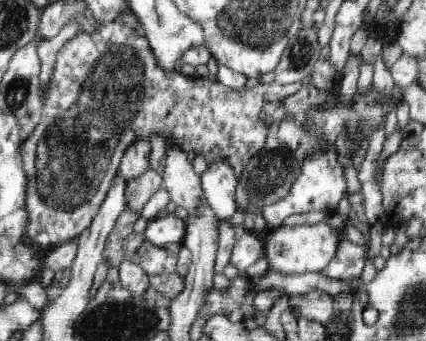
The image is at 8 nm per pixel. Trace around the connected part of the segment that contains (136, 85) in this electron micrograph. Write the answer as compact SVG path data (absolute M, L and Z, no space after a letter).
M121 21L100 22L98 28L92 32L83 32L83 30L80 29L72 38L69 38L57 52L52 71L53 75L51 75L51 81L49 81L49 84L51 84L49 85L49 93L45 95L45 99L42 101L43 113L41 115L41 121L37 123L37 127L33 129L33 133L27 137L27 141L23 141L21 147L19 147L19 150L21 150L19 154L21 154L21 158L23 158L23 168L27 176L24 206L25 212L27 212L27 218L29 218L29 225L27 225L25 236L27 236L26 239L28 239L28 243L44 250L54 248L56 245L76 239L92 225L92 222L95 220L97 213L102 207L101 203L105 201L105 195L107 195L107 189L109 189L113 177L119 172L123 155L126 155L127 149L140 138L149 140L151 133L157 133L159 137L165 138L166 141L173 138L175 144L177 144L183 152L193 151L195 154L203 155L208 167L217 164L220 160L227 162L227 164L231 166L236 177L239 178L239 175L245 171L245 168L250 165L250 162L265 146L266 137L268 135L268 122L260 123L258 119L258 114L263 110L264 104L266 102L278 103L285 97L297 93L303 87L301 82L290 85L281 85L272 82L269 84L260 83L252 89L245 88L237 91L217 81L209 81L208 77L190 78L180 71L168 73L167 70L163 69L163 66L157 64L155 54L149 45L148 39L145 36L139 36L131 27L128 27Z

